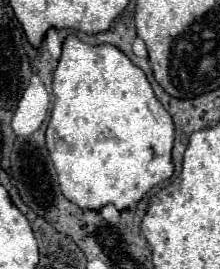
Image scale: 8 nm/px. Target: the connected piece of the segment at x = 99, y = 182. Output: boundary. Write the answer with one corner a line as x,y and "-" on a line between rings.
68,37
62,45
62,57
58,61
58,69
54,71
54,81
52,81
52,91
54,91
54,109
52,109
52,119
48,123
48,129
46,129
46,145
48,145
48,151
50,151
50,159
56,167
56,173
58,173
58,181
60,181
60,191
62,195
76,203
78,207
82,209
92,209
92,211
100,211
104,205
112,203
118,211
124,211
124,209
132,209
138,205
138,201
152,189
156,187
158,183
164,183
172,177
174,173
174,165
172,165
172,145
174,145
174,123
172,123
172,117
170,113
162,107
162,103
154,97
154,91
144,75
142,69
138,69
136,65
130,63
130,59
118,51
116,47
112,45
98,45
98,47
92,47
92,45
86,45
82,43
80,39
76,37

